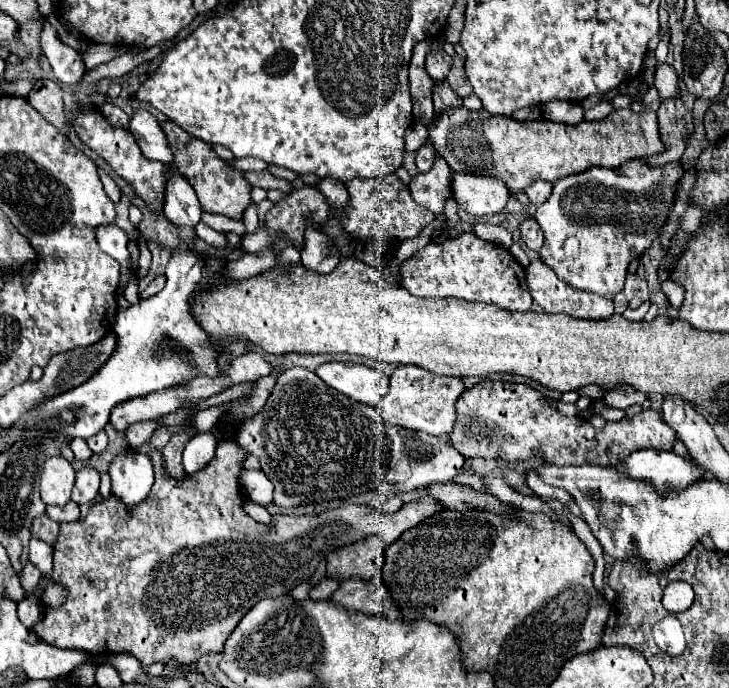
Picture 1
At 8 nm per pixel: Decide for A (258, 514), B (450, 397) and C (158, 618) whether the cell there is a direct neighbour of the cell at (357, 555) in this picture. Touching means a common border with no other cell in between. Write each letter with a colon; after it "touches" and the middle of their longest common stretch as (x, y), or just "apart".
A: apart
B: apart
C: touches (358, 540)

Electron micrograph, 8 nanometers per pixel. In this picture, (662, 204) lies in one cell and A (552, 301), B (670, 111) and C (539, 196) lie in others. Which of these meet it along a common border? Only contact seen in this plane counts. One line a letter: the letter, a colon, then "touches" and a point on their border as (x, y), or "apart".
A: touches (572, 285)
B: touches (660, 165)
C: touches (548, 196)

